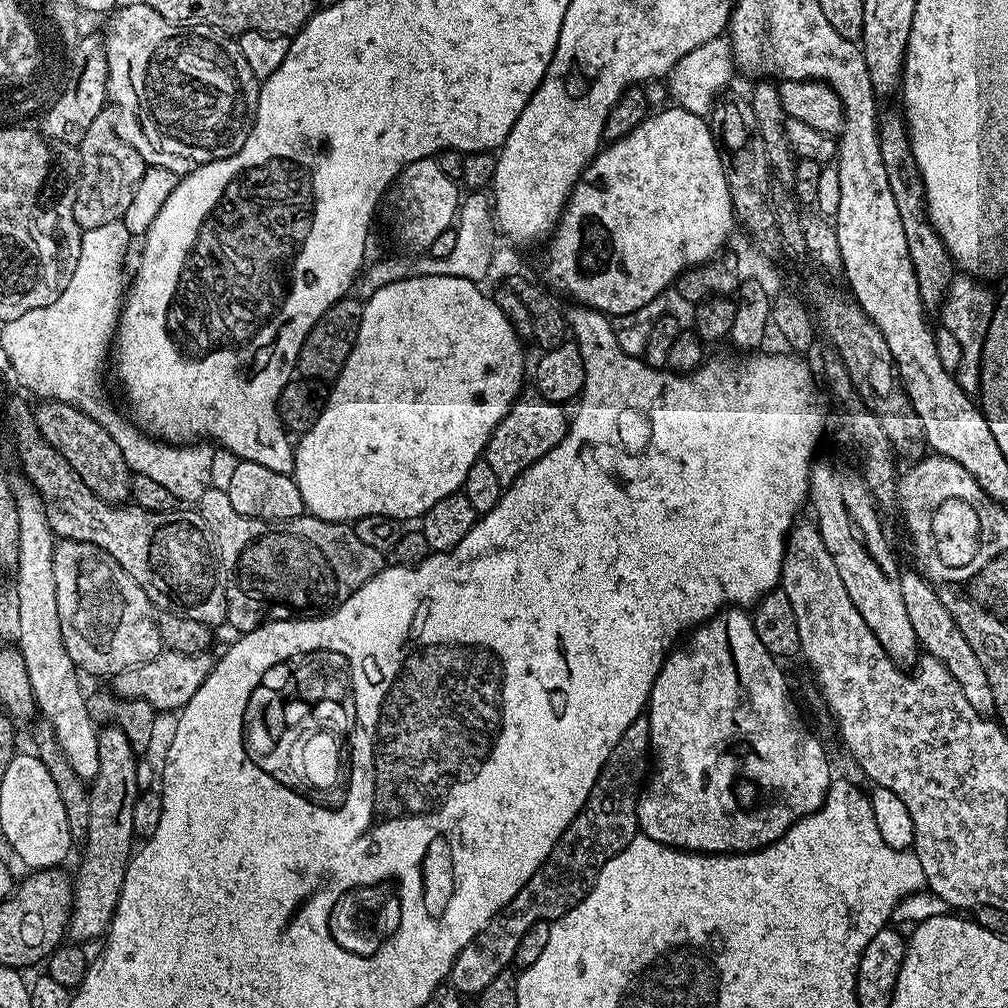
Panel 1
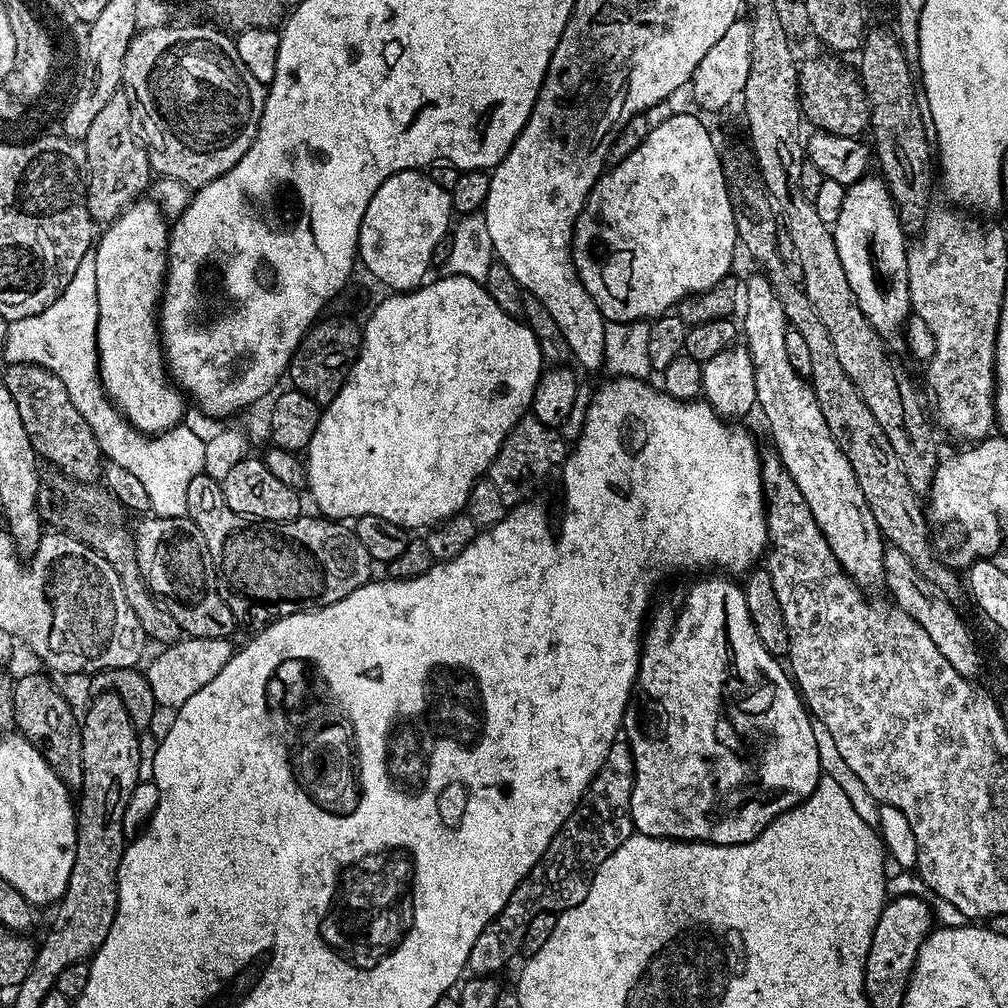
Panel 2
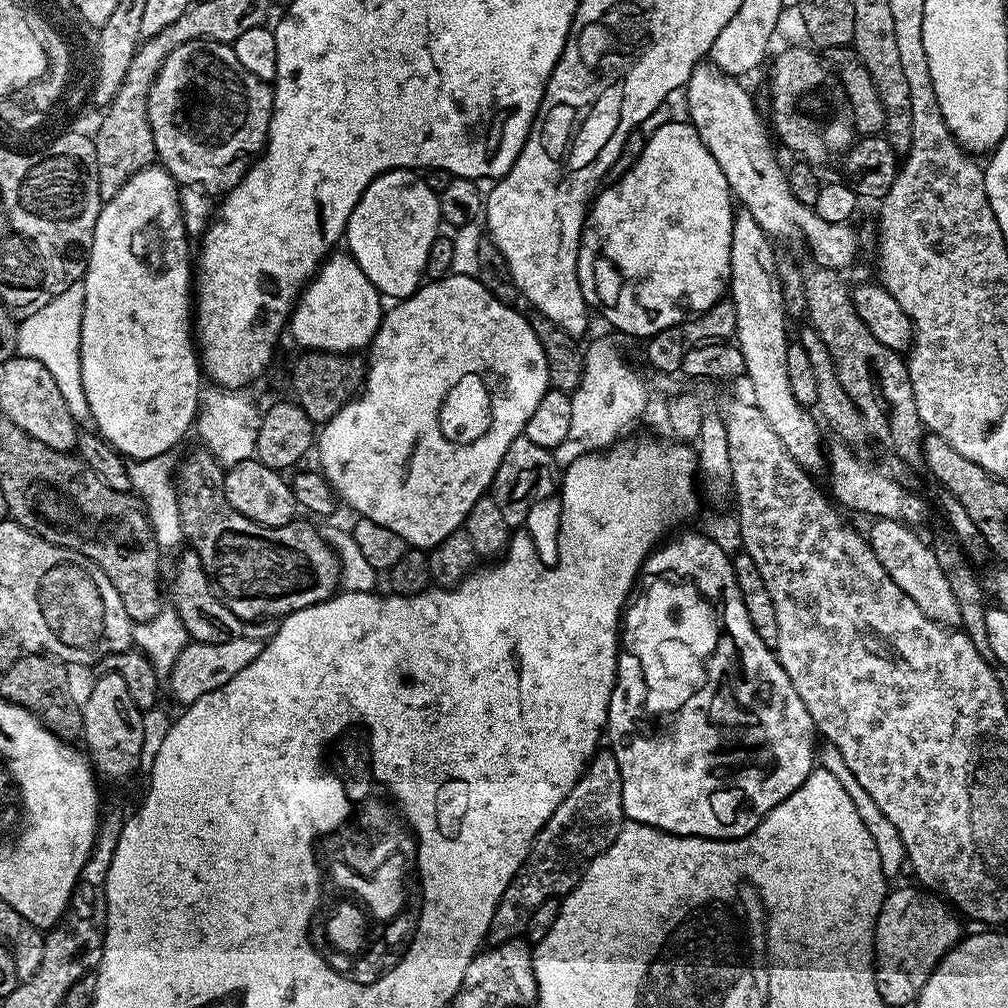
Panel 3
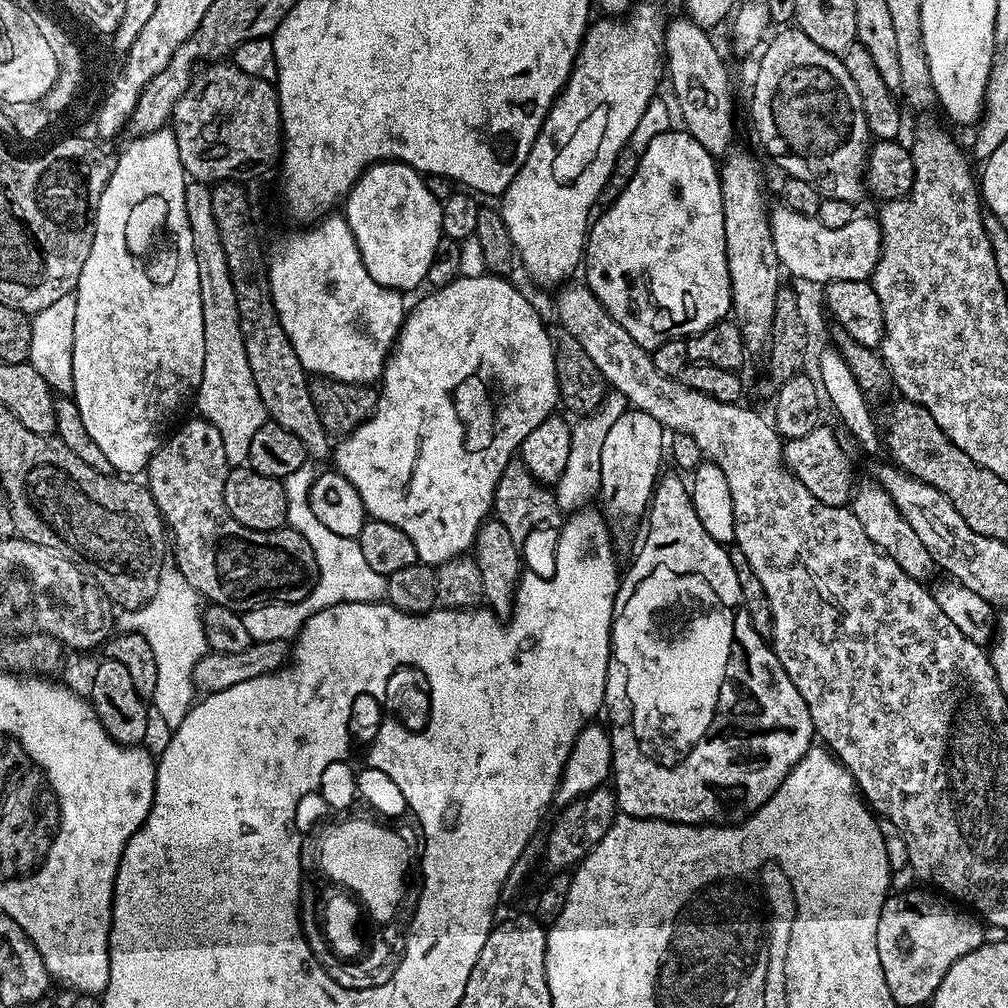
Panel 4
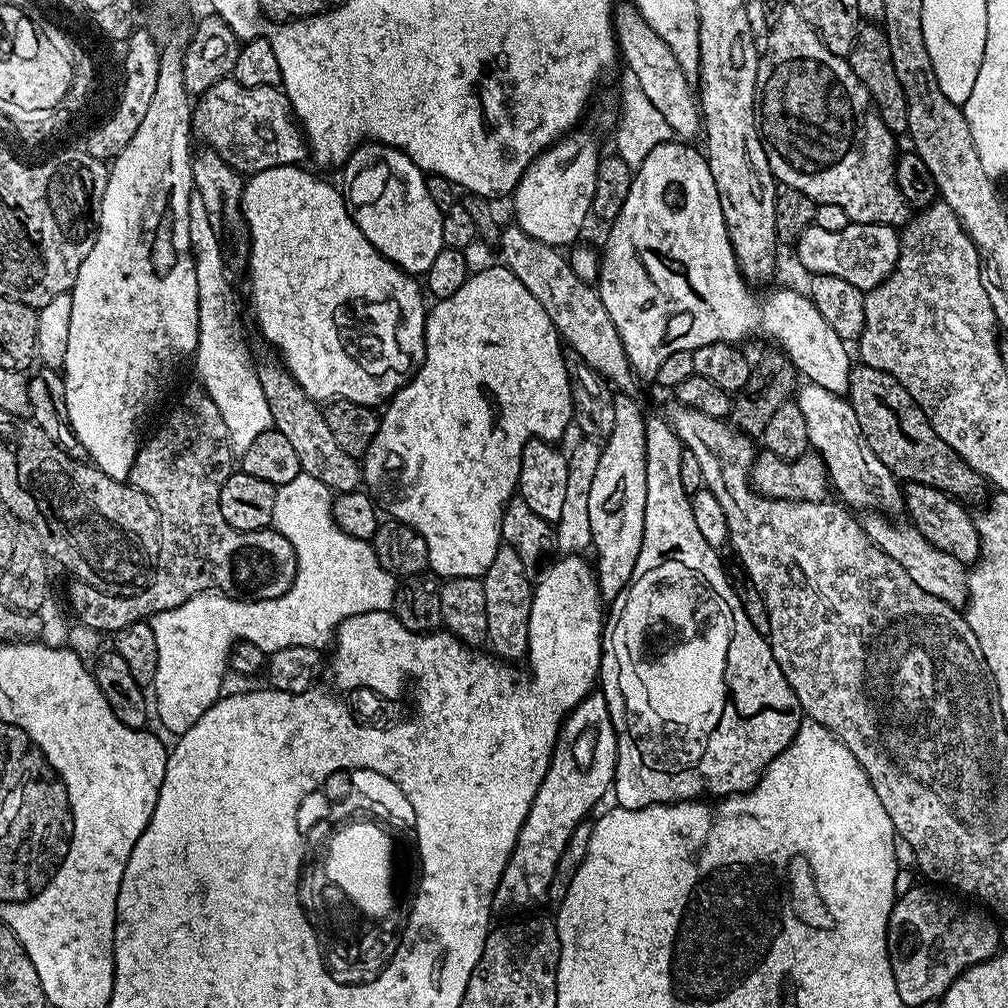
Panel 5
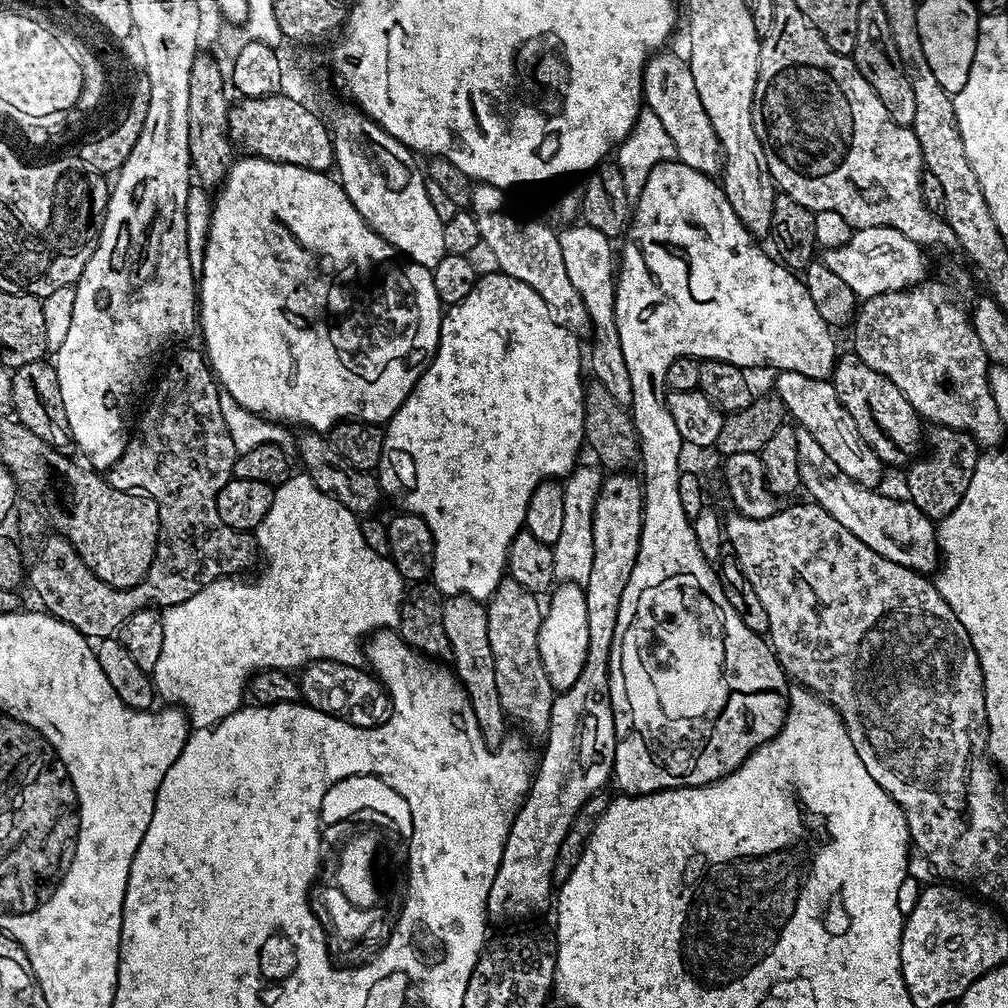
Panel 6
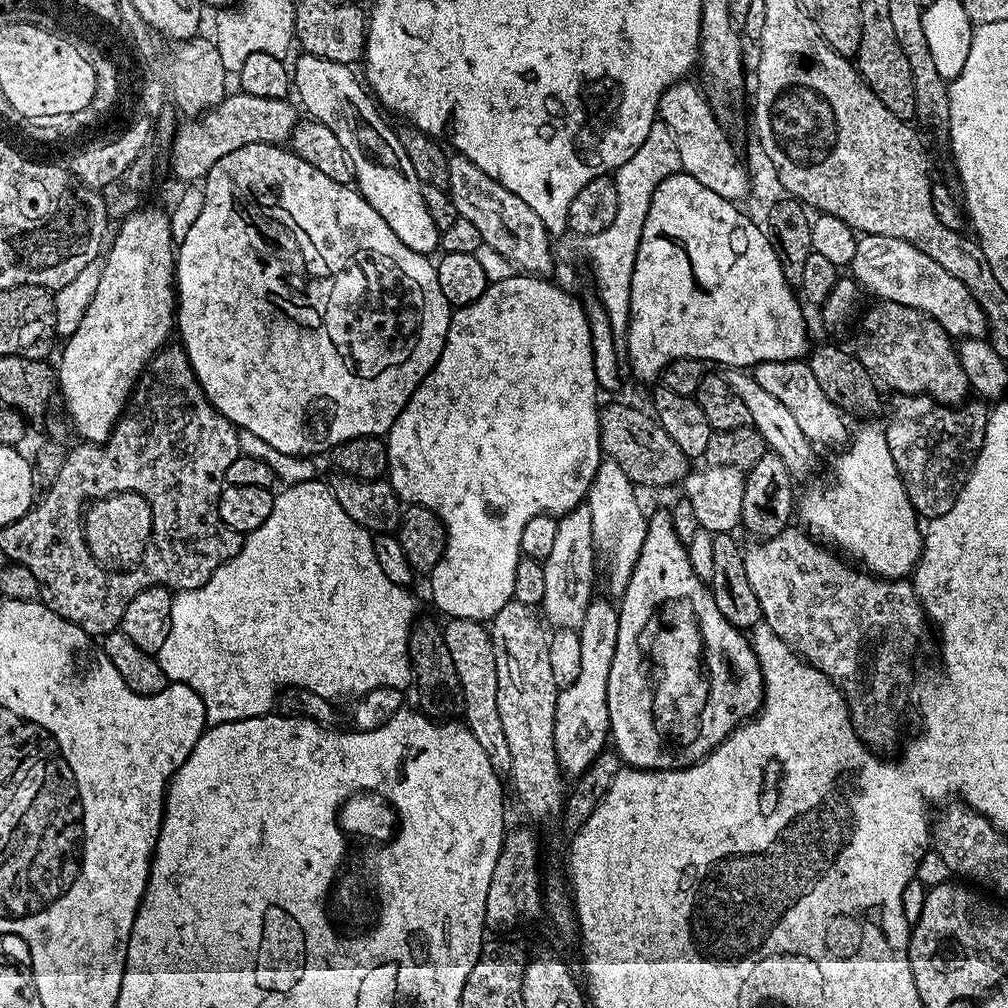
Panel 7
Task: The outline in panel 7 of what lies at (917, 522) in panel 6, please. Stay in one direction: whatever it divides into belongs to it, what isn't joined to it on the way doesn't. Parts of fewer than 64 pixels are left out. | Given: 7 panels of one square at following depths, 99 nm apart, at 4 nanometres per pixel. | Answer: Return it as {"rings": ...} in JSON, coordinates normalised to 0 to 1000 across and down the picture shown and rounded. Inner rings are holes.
{"rings":[[[721,366],[718,374],[725,386],[732,391],[732,395],[739,400],[743,418],[756,431],[761,445],[772,450],[789,477],[794,478],[804,473],[812,462],[812,454],[808,448],[810,444],[806,438],[800,435],[800,431],[796,430],[788,411],[785,411],[768,391],[752,382],[745,370],[737,366]]]}

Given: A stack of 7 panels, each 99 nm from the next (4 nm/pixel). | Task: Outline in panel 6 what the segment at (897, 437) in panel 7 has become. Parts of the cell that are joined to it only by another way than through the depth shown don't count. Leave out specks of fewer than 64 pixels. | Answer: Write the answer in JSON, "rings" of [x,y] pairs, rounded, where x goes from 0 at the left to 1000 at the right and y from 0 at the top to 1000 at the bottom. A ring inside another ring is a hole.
{"rings":[[[945,425],[924,426],[926,429],[919,433],[921,449],[910,451],[900,461],[901,489],[900,495],[925,517],[932,518],[941,512],[954,498],[954,490],[958,490],[958,482],[962,482],[962,474],[966,470],[970,441],[962,431],[951,429]]]}

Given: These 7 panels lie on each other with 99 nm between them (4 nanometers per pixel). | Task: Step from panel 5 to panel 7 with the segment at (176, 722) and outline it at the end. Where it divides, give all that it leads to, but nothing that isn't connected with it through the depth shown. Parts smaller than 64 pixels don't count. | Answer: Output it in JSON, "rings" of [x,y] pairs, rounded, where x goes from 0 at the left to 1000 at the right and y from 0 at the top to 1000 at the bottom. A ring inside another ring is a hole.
{"rings":[[[314,474],[279,483],[279,488],[273,489],[268,514],[264,514],[264,518],[260,518],[256,526],[241,533],[237,550],[216,562],[216,565],[212,565],[210,572],[199,583],[175,587],[172,590],[169,629],[165,629],[165,637],[157,648],[157,654],[168,677],[187,679],[200,692],[207,719],[267,709],[275,701],[275,693],[284,683],[303,683],[333,696],[336,695],[336,690],[356,692],[367,685],[376,683],[401,685],[410,676],[405,631],[415,611],[413,595],[405,588],[406,584],[402,580],[393,579],[383,573],[383,568],[379,566],[379,562],[375,561],[375,554],[371,551],[370,529],[351,518],[351,514],[347,514],[347,510],[343,510],[343,506],[335,502],[335,494],[319,476]]]}

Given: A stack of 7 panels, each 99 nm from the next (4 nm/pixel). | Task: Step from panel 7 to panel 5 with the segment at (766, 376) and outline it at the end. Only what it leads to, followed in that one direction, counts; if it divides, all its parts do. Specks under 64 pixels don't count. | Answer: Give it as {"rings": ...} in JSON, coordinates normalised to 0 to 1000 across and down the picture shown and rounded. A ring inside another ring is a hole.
{"rings":[[[801,379],[793,382],[788,396],[796,407],[796,415],[800,415],[802,439],[810,451],[817,455],[821,475],[828,489],[830,486],[833,490],[832,495],[842,505],[857,504],[858,509],[876,509],[882,514],[888,513],[888,508],[896,509],[898,503],[894,477],[883,466],[879,466],[875,458],[871,458],[871,450],[867,450],[859,435],[855,435],[851,411],[847,411],[840,396]]]}

